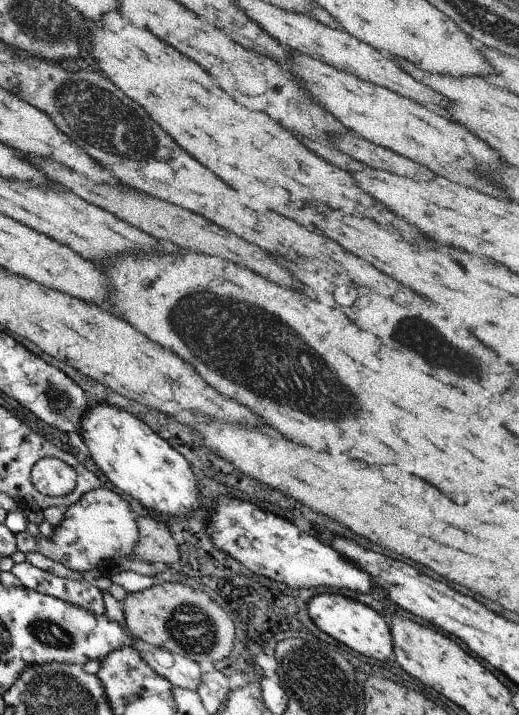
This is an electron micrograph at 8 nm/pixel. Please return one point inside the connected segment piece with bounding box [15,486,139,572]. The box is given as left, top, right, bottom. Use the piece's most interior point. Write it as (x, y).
(100, 526)

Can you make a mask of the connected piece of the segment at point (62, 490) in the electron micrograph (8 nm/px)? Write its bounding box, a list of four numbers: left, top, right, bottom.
[30,456,77,497]

